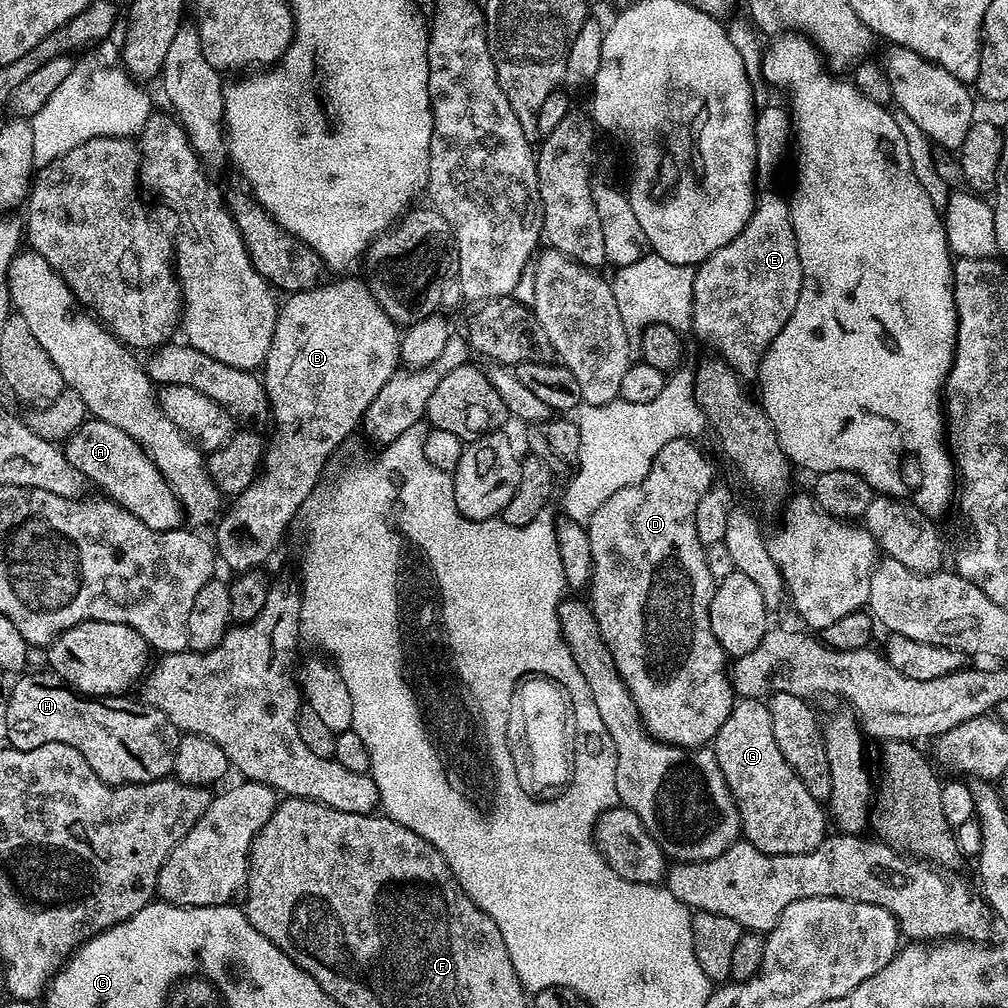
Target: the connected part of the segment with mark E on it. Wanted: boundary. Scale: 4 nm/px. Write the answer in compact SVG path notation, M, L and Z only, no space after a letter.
M764 194L757 199L756 209L742 234L719 248L695 271L691 331L698 339L705 340L717 352L713 353L740 378L755 377L759 373L764 351L774 342L786 322L790 322L794 306L798 306L798 294L804 281L789 201L785 197L783 200L780 196L768 195L772 194Z

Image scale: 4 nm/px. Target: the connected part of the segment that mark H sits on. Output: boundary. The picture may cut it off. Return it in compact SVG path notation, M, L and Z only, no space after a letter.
M43 670L44 672L36 672L33 676L24 674L19 677L20 680L12 688L12 693L8 696L8 709L2 716L2 723L10 729L7 743L18 750L34 750L38 746L46 746L47 744L65 744L66 746L74 746L74 750L78 750L78 754L82 754L82 758L86 758L86 762L90 762L90 770L94 770L94 774L98 774L98 778L102 778L102 782L107 784L149 784L155 780L162 780L173 775L172 767L174 766L174 758L178 750L178 742L182 735L179 728L175 728L170 722L170 718L166 718L166 714L162 714L160 708L155 708L149 704L136 700L124 700L128 698L101 698L98 696L87 696L85 692L78 692L70 684L64 683L64 679L51 670Z

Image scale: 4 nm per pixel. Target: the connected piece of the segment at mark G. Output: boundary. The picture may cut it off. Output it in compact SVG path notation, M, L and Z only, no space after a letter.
M737 699L733 703L730 714L726 718L726 722L722 722L722 726L718 730L714 741L714 751L716 753L716 761L722 770L722 774L726 778L726 786L730 790L730 794L736 800L736 805L740 811L740 831L743 839L747 843L752 844L759 852L765 852L771 856L793 856L794 854L806 854L813 852L819 844L824 841L826 829L824 829L824 816L826 820L826 812L822 809L821 801L810 798L810 790L806 790L806 786L802 786L802 782L798 778L798 774L794 774L794 770L786 762L786 758L782 758L782 750L778 750L778 742L774 742L774 729L770 723L770 710L764 700L745 700Z

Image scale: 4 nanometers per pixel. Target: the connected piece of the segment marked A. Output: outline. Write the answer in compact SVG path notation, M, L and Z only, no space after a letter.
M88 418L67 437L63 450L70 463L84 475L85 481L92 483L93 480L104 491L101 493L105 497L115 500L150 530L174 532L185 523L185 513L176 491L168 485L168 480L140 443L130 438L126 430L118 430L118 426L110 426L110 422Z

